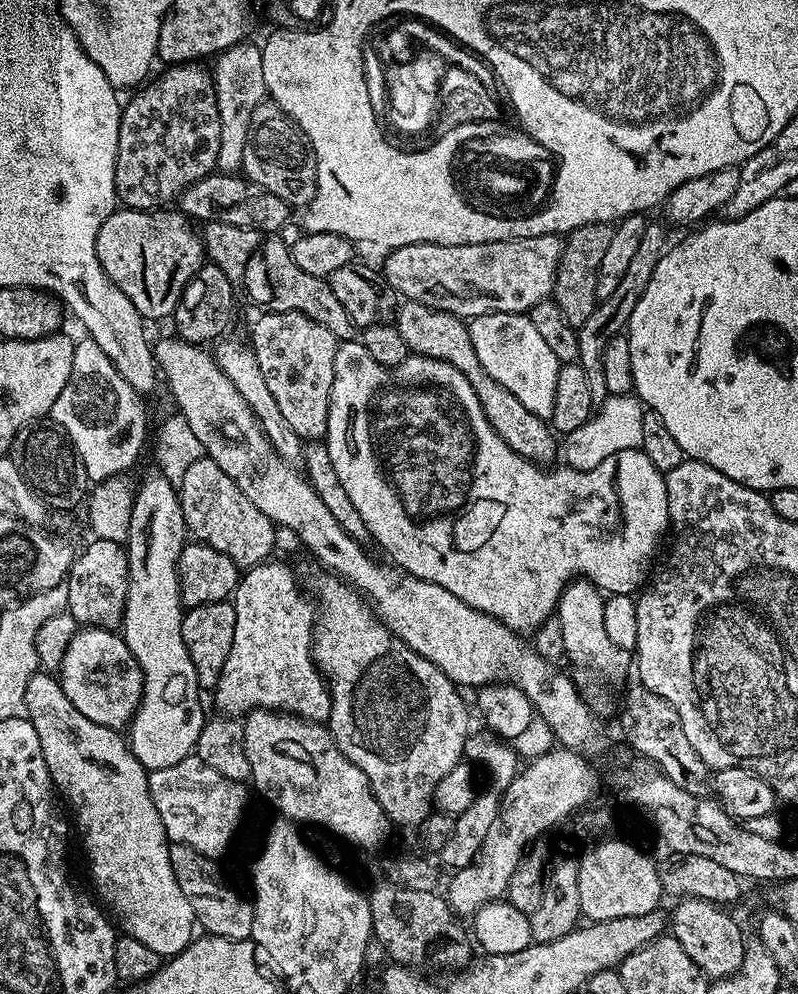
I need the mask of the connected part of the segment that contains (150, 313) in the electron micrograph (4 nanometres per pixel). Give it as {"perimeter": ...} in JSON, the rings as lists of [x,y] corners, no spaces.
{"perimeter":[[[121,207],[102,222],[96,239],[98,262],[148,322],[175,313],[186,282],[206,260],[204,241],[201,233],[192,229],[193,221],[179,210],[168,211],[172,210]]]}

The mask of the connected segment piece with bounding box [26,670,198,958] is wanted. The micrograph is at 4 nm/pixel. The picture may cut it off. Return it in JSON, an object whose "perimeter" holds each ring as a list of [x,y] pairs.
{"perimeter":[[[40,670],[30,678],[26,689],[26,710],[28,721],[34,730],[38,730],[38,742],[42,742],[42,754],[53,785],[63,799],[65,796],[72,803],[76,820],[84,831],[84,848],[88,851],[88,864],[92,867],[92,884],[100,895],[99,903],[111,913],[115,923],[127,935],[138,938],[142,946],[150,946],[150,950],[161,958],[177,956],[187,944],[192,943],[192,931],[197,931],[198,925],[194,910],[172,872],[168,832],[152,801],[148,785],[149,769],[140,765],[127,739],[117,729],[98,726],[98,722],[85,718],[75,708],[74,702],[66,698],[59,679],[47,671]]]}

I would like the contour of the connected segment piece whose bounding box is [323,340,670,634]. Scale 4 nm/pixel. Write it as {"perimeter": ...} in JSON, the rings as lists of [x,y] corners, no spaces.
{"perimeter":[[[356,340],[343,341],[336,349],[334,386],[328,397],[330,406],[323,443],[328,446],[330,462],[334,462],[334,470],[338,473],[338,482],[342,482],[346,494],[350,494],[358,514],[362,514],[362,522],[366,522],[366,530],[370,530],[374,544],[389,556],[387,559],[397,569],[403,570],[407,575],[437,583],[443,589],[450,590],[462,602],[500,620],[519,634],[532,634],[541,628],[554,615],[565,586],[577,578],[589,580],[601,590],[610,590],[611,595],[626,596],[632,596],[649,579],[653,571],[652,559],[656,556],[656,547],[659,546],[664,532],[666,536],[670,525],[665,473],[660,472],[658,466],[654,466],[654,462],[650,462],[650,458],[646,458],[640,448],[616,452],[590,470],[541,466],[510,450],[510,446],[497,434],[494,426],[490,426],[482,410],[482,402],[478,402],[478,394],[474,394],[474,386],[470,386],[470,382],[466,382],[464,375],[454,370],[450,362],[409,354],[400,365],[388,367],[376,362],[370,356],[370,351]]]}

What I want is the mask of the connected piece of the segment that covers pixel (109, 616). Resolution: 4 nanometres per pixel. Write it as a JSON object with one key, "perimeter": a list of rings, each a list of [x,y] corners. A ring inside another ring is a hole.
{"perimeter":[[[96,538],[75,553],[66,583],[69,590],[67,611],[77,625],[116,630],[124,623],[128,593],[128,550],[116,538]]]}

